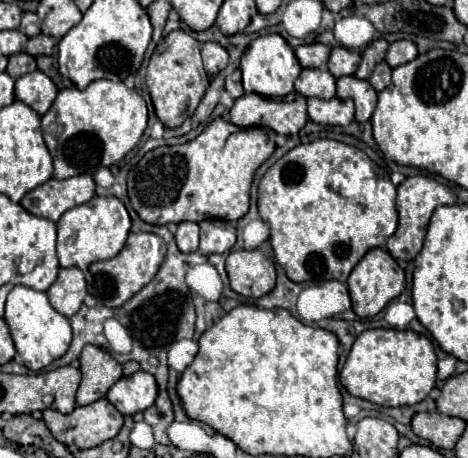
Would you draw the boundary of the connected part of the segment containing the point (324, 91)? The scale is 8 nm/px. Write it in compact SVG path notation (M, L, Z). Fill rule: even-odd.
M304 68L294 84L294 90L306 98L316 96L322 100L330 100L336 96L336 78L322 68Z

